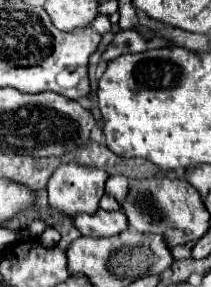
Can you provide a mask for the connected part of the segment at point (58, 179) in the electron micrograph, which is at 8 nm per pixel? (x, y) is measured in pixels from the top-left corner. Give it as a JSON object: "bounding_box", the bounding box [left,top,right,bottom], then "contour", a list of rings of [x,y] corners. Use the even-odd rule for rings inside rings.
{"bounding_box":[48,163,106,217],"contour":[[[76,163],[60,165],[48,181],[50,207],[76,217],[80,213],[96,213],[100,197],[104,195],[106,173],[102,169],[82,167]]]}

